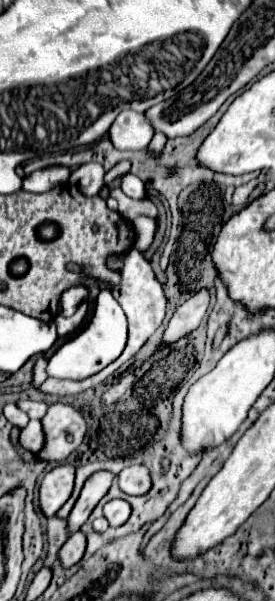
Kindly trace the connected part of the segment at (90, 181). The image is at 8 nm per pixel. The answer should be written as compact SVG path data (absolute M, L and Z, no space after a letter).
M86 163L80 165L70 175L70 183L78 185L84 195L98 195L104 189L104 167L100 163Z

